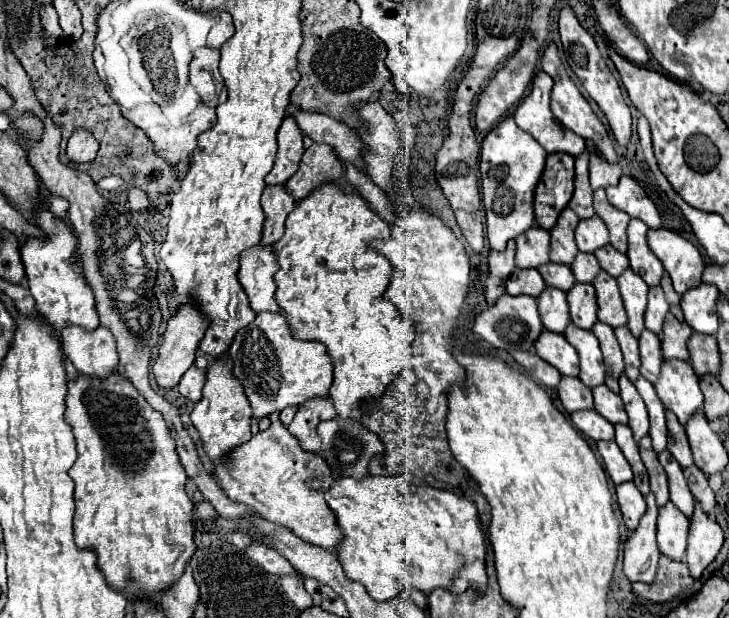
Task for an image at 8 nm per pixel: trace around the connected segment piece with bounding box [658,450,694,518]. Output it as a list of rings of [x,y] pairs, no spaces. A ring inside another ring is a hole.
[[[662,450],[658,454],[660,464],[664,466],[666,474],[668,474],[668,486],[670,486],[670,500],[678,506],[680,512],[684,512],[688,518],[692,516],[694,510],[694,496],[682,476],[682,468],[680,464],[672,458],[672,454],[668,454],[668,450]]]

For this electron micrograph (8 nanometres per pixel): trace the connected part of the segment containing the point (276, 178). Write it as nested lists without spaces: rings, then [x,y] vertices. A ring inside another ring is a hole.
[[[284,118],[278,130],[278,156],[272,172],[266,176],[268,186],[284,186],[292,174],[296,174],[300,158],[304,154],[302,146],[302,132],[296,126],[294,118]]]

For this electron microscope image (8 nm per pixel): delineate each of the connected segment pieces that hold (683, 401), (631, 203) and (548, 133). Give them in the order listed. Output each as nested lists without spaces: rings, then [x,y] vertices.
[[[664,360],[660,368],[660,378],[656,380],[654,388],[664,408],[672,410],[678,416],[680,424],[686,424],[686,420],[704,402],[700,386],[698,386],[698,378],[690,362]]]
[[[622,176],[618,186],[610,186],[606,190],[608,200],[618,210],[626,212],[632,218],[646,222],[648,228],[660,228],[660,214],[652,200],[646,196],[644,188],[630,176]]]
[[[540,70],[540,72],[534,76],[530,94],[528,94],[528,96],[522,100],[522,104],[516,108],[514,120],[516,120],[516,124],[518,124],[524,132],[532,134],[532,136],[536,138],[536,142],[538,142],[548,154],[552,154],[552,152],[566,152],[566,154],[570,154],[570,156],[578,156],[578,154],[584,150],[584,138],[580,138],[578,134],[574,134],[574,132],[568,130],[568,128],[560,126],[560,122],[556,122],[556,118],[554,118],[554,114],[552,114],[552,110],[550,110],[550,92],[552,92],[552,78],[550,78],[546,72]]]

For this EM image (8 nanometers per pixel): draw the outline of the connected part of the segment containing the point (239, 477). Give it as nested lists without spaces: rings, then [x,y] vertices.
[[[272,422],[268,430],[258,432],[250,442],[238,446],[224,466],[216,466],[216,482],[228,498],[250,506],[270,522],[288,526],[312,546],[336,552],[342,542],[344,534],[324,500],[324,492],[332,486],[330,468],[322,456],[304,452],[282,422]]]

